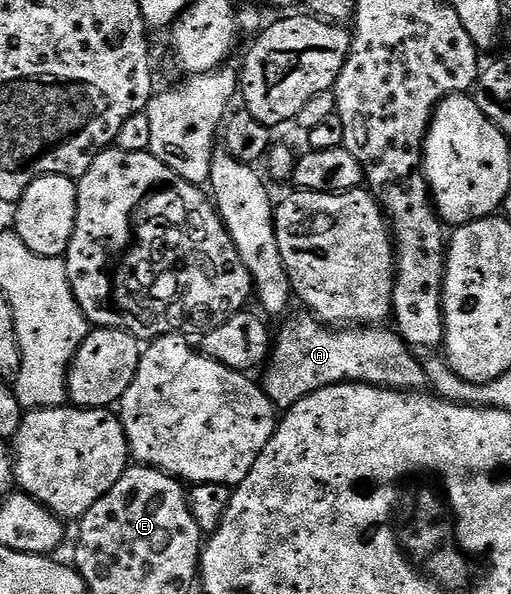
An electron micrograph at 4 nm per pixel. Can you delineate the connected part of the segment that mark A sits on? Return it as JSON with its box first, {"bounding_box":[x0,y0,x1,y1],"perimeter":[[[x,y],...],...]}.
{"bounding_box":[262,316,428,406],"perimeter":[[[315,316],[307,317],[290,319],[271,343],[270,357],[262,370],[262,389],[273,406],[293,406],[315,390],[341,386],[344,382],[413,392],[423,391],[428,386],[423,363],[416,360],[417,355],[404,345],[404,339],[395,329],[388,327],[387,330],[384,324],[337,328]]]}

